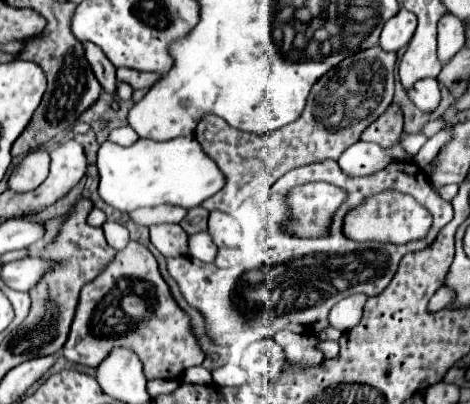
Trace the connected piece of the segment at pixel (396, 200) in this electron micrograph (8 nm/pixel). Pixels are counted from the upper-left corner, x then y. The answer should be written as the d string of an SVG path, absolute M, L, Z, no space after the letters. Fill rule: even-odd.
M385 190L371 198L365 198L359 206L349 210L343 220L343 232L351 240L357 242L389 242L389 244L407 244L421 240L429 234L429 228L433 224L433 216L427 208L423 208L413 196L397 192L397 190Z

